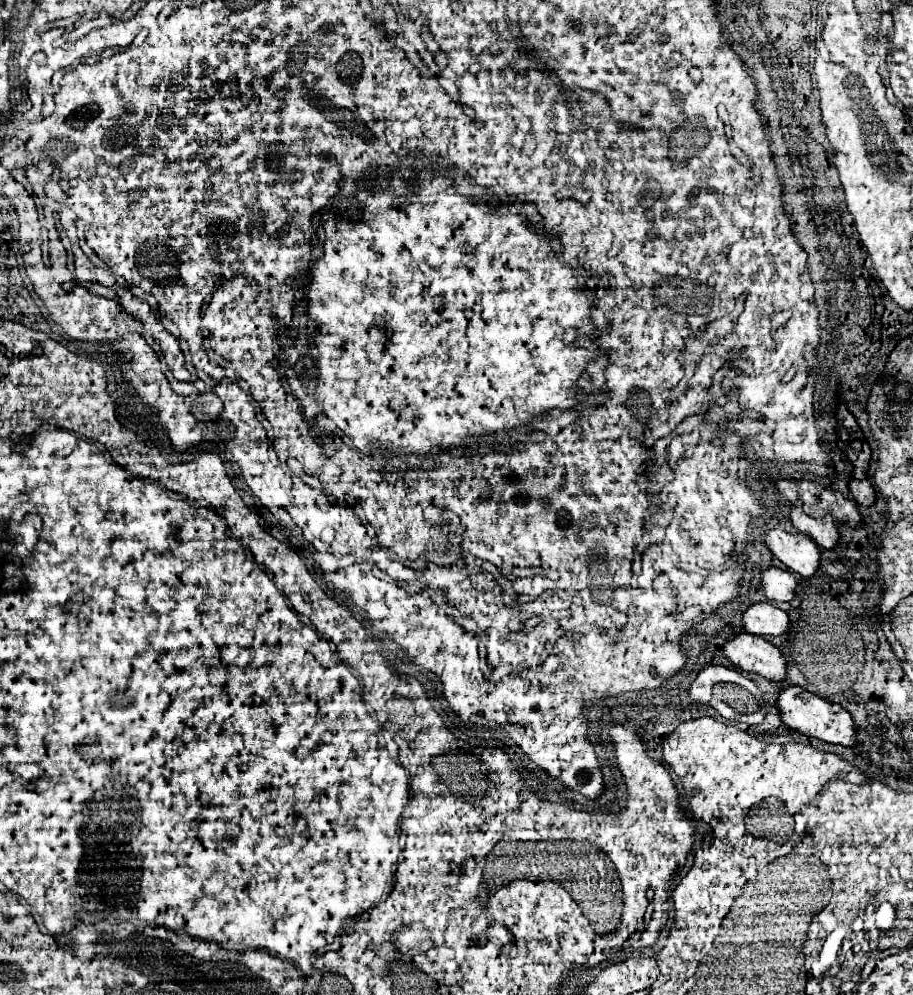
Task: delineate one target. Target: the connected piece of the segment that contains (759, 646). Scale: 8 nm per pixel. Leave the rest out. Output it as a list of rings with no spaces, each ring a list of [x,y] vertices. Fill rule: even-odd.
[[[740,633],[726,641],[724,655],[746,673],[756,673],[774,683],[788,681],[788,661],[784,659],[782,651],[764,637]]]

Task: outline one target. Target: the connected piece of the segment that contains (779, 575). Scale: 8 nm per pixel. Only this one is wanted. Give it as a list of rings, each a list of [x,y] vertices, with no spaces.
[[[766,569],[762,577],[762,589],[766,591],[770,601],[788,603],[796,599],[800,587],[800,579],[794,573],[782,571],[782,569]]]

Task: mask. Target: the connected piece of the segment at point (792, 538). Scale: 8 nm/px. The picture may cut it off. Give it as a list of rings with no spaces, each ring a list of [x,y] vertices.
[[[772,529],[766,533],[766,545],[788,569],[802,575],[804,579],[814,577],[820,571],[820,547],[810,535]]]

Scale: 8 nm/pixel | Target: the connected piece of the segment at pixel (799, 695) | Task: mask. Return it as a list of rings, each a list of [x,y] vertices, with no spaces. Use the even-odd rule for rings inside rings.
[[[788,685],[786,689],[780,691],[778,695],[778,707],[780,707],[780,713],[782,713],[782,721],[808,735],[808,737],[818,737],[822,741],[828,741],[828,743],[838,743],[838,745],[844,745],[844,747],[852,747],[852,745],[858,745],[858,739],[856,739],[856,723],[852,719],[852,715],[840,707],[838,703],[830,703],[814,693],[808,693],[804,691],[802,687],[794,687],[794,685]]]

